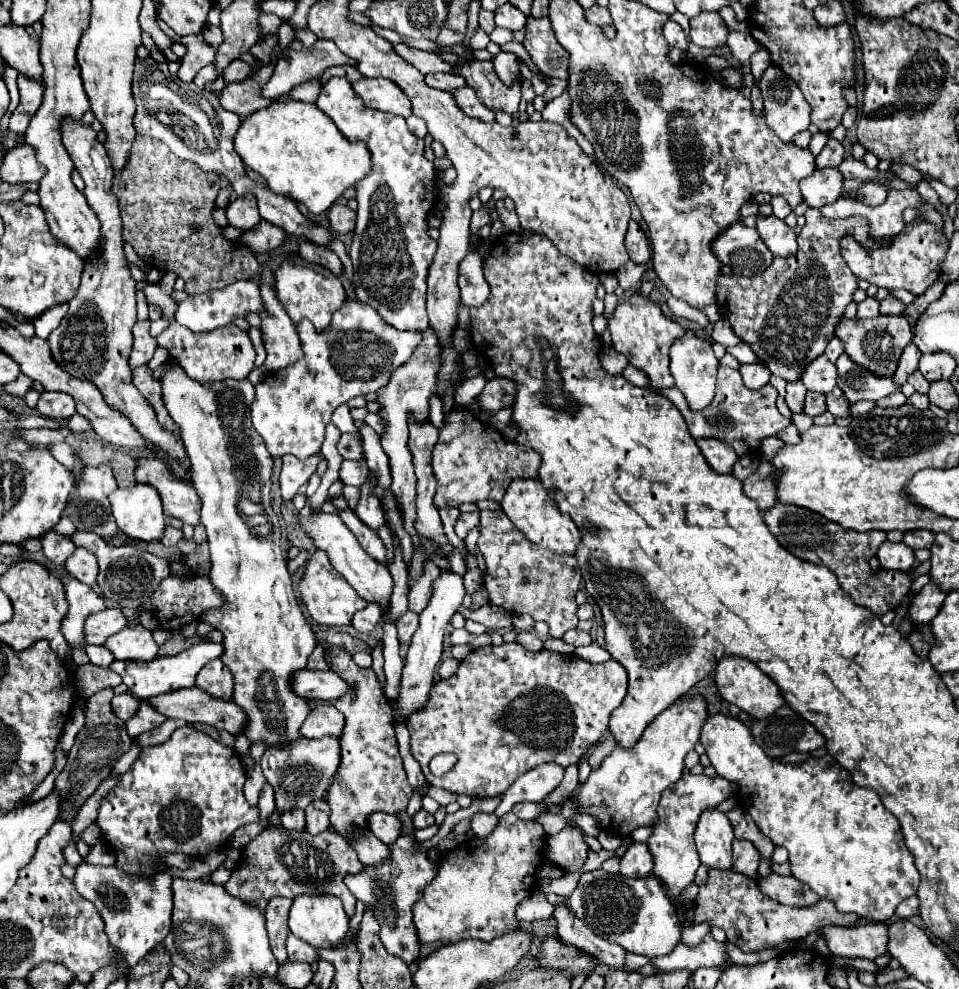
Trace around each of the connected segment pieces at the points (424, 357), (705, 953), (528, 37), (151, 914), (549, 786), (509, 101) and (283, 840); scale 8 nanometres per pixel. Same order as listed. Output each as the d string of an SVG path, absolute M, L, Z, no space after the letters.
M433 329L423 331L423 341L419 343L419 347L415 349L413 357L409 363L405 363L403 367L399 367L397 371L393 371L391 381L387 383L387 387L379 389L379 399L377 403L381 405L381 415L387 423L387 431L381 437L381 445L383 451L389 455L389 465L391 465L391 491L395 495L395 503L399 503L401 507L401 515L403 515L403 525L405 531L411 535L414 546L419 545L420 537L415 535L415 520L417 518L416 511L416 485L417 478L413 473L413 463L411 463L411 453L407 447L407 439L409 439L409 429L407 429L407 413L413 413L419 421L429 417L429 397L435 393L435 383L437 383L437 371L439 371L439 343L437 337L433 333Z
M709 933L703 937L699 945L685 945L679 941L679 947L671 951L671 955L661 955L659 959L653 959L651 963L661 971L695 971L699 967L715 967L725 961L725 945L717 943Z
M529 17L527 19L523 47L531 55L533 63L547 77L567 79L569 55L567 55L567 51L561 51L561 45L557 43L551 21L547 17L543 17L543 19Z
M213 851L203 859L197 859L193 867L187 871L169 867L161 875L157 873L151 881L149 879L139 879L133 875L127 875L119 871L117 867L97 867L89 863L81 863L75 873L75 887L81 897L89 899L97 911L101 913L105 921L105 933L109 935L109 941L115 949L119 949L121 957L127 961L129 967L135 967L139 959L155 951L155 947L165 939L165 935L171 929L171 883L177 877L185 879L201 879L211 875L223 861L225 861L225 851Z
M543 763L533 771L527 771L507 789L499 807L495 809L495 815L503 817L505 813L511 813L513 805L521 801L533 801L533 803L541 801L561 783L563 775L565 775L565 769L559 767L557 763Z
M471 61L471 63L461 63L459 71L461 77L469 83L469 87L475 89L479 101L489 107L489 109L501 109L507 113L517 113L519 101L521 101L521 89L519 83L515 87L505 87L495 71L493 71L493 61Z
M281 825L261 831L253 841L243 847L243 859L231 871L231 879L223 885L227 893L241 901L259 901L273 897L295 899L299 895L335 895L343 901L345 913L351 917L355 911L355 895L345 885L345 875L359 873L359 863L351 845L345 843L335 831L307 835L307 831L287 831Z

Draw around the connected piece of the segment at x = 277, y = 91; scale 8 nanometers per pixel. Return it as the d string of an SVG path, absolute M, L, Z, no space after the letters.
M317 39L317 43L311 49L307 47L299 51L285 49L279 55L275 71L271 79L263 85L261 93L269 99L283 97L295 85L311 81L311 79L319 79L319 75L323 75L327 67L335 67L343 63L353 65L351 59L347 59L347 55L343 55L331 39Z

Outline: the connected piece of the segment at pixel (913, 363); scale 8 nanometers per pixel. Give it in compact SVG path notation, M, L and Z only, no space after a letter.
M909 343L903 353L901 353L901 359L899 359L899 365L897 365L897 371L895 371L895 383L897 385L903 385L909 377L909 373L913 373L917 369L917 363L919 363L919 357L921 357L921 351Z

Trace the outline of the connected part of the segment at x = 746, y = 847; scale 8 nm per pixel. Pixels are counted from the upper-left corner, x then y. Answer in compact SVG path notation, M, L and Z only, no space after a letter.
M733 841L733 871L743 873L751 879L757 879L757 867L759 867L759 851L751 841Z

